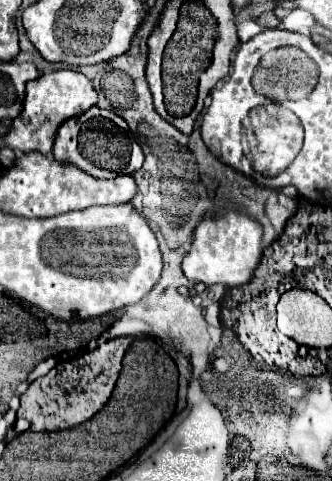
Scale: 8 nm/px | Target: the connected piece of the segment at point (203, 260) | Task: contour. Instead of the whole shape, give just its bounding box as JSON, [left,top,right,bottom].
[183,210,263,284]

